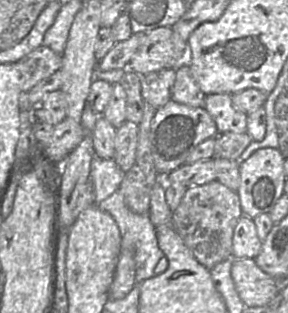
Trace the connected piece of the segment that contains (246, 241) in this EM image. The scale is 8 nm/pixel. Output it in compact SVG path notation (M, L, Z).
M242 216L233 231L232 257L254 259L261 251L262 241L257 234L253 218Z

